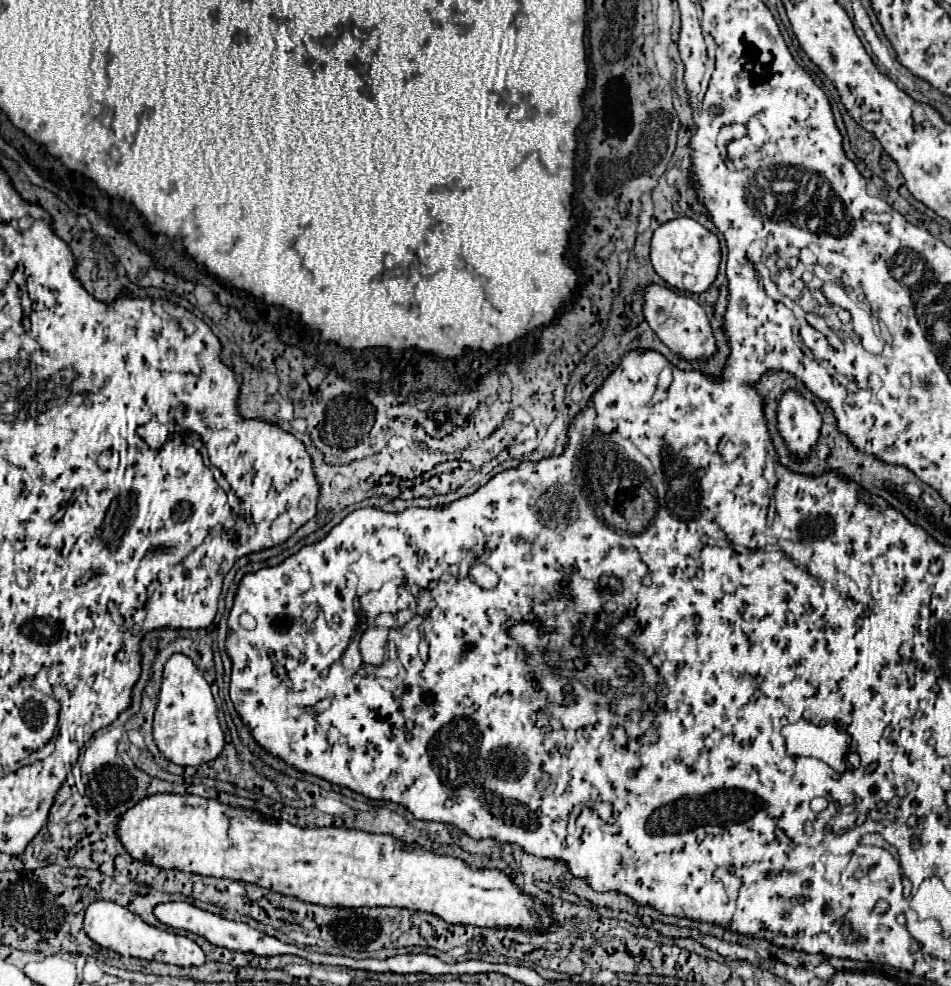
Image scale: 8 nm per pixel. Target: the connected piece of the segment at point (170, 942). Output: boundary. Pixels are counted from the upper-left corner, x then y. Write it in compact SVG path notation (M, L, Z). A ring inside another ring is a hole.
M96 900L94 904L88 906L84 918L84 930L96 944L110 948L122 956L156 960L156 962L176 964L176 966L202 966L206 960L202 948L194 940L180 934L172 934L168 930L148 926L142 918L136 918L136 914L132 914L124 906L106 900Z

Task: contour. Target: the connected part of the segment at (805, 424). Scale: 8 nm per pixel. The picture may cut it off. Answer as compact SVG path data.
M784 392L778 406L778 428L792 454L804 458L820 436L822 418L816 406L796 392Z

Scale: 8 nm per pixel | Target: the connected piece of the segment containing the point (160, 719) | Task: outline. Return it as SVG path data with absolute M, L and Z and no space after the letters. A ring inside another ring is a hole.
M172 654L164 664L152 734L158 750L178 766L206 764L214 760L224 748L224 732L220 730L218 710L210 692L210 684L186 654Z

